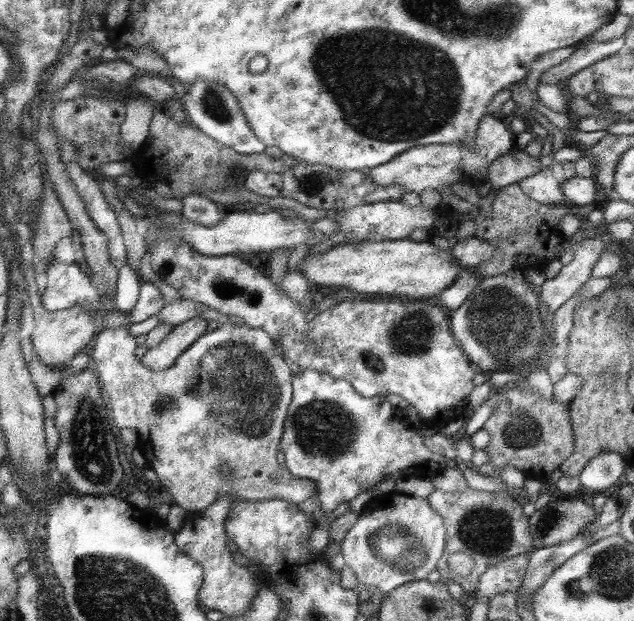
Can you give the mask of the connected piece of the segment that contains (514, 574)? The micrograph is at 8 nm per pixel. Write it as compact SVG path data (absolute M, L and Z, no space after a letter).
M529 552L513 555L487 566L477 579L476 599L490 599L496 594L516 592L527 566L528 554Z

